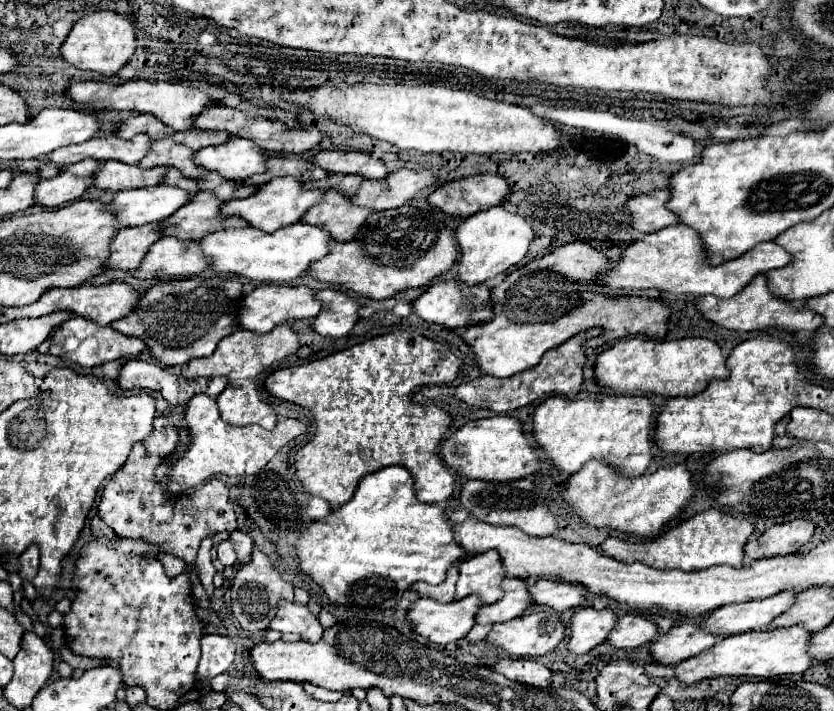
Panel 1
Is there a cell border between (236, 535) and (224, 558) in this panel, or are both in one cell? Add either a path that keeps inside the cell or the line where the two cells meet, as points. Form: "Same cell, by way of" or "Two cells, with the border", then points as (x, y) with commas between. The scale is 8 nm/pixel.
Two cells, with the border (229, 539), (234, 544), (236, 559), (238, 560), (238, 563)

